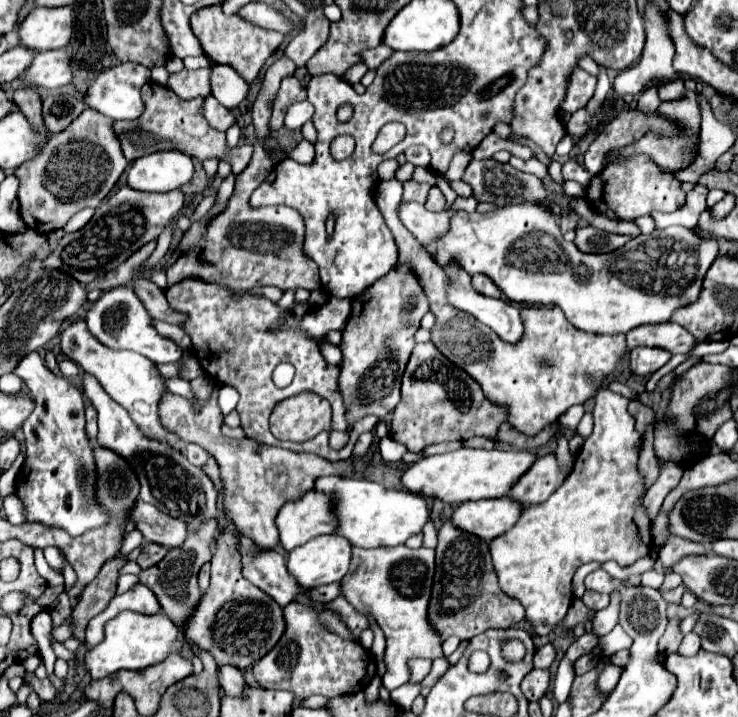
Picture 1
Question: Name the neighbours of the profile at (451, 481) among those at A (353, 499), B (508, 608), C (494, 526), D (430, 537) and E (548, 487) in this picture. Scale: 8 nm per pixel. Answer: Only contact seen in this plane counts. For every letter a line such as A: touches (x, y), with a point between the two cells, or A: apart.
A: touches (414, 492)
B: apart
C: touches (483, 497)
D: apart
E: touches (522, 474)

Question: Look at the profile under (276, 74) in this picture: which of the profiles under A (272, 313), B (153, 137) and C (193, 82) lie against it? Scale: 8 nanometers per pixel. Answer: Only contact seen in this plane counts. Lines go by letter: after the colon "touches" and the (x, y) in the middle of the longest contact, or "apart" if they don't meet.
A: touches (206, 281)
B: touches (248, 162)
C: apart

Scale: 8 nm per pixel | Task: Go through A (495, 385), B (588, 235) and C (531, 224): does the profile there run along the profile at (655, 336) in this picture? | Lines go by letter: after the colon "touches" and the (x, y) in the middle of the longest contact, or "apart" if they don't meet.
A: touches (626, 342)
B: apart
C: touches (646, 324)

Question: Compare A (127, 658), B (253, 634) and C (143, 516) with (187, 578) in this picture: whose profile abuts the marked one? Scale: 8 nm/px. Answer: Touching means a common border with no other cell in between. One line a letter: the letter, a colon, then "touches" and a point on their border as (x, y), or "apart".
A: touches (172, 622)
B: touches (192, 612)
C: touches (180, 544)

